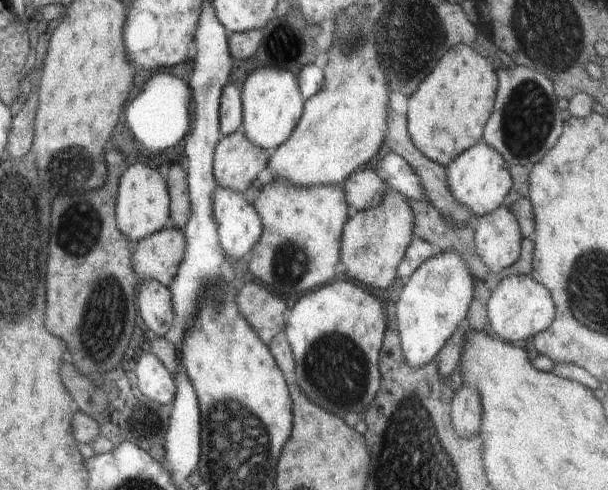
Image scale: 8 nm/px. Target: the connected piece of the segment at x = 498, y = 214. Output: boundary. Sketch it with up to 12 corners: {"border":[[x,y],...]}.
{"border":[[509,207],[475,219],[475,253],[493,273],[517,261],[523,235]]}

